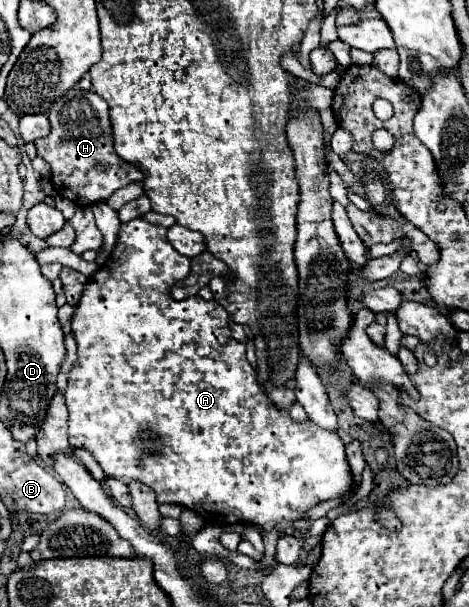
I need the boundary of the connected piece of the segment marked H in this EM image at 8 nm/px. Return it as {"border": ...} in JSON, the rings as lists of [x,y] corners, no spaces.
{"border":[[[71,88],[53,104],[49,122],[51,134],[43,140],[37,140],[35,146],[37,154],[49,162],[53,184],[63,198],[75,202],[77,206],[91,206],[105,202],[115,190],[143,180],[143,172],[135,164],[127,164],[117,156],[113,148],[113,130],[109,122],[107,102],[95,92],[77,90],[75,94],[75,88]]]}

